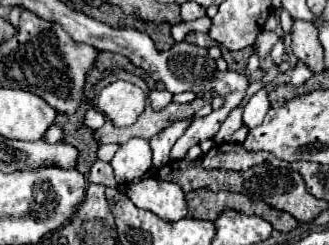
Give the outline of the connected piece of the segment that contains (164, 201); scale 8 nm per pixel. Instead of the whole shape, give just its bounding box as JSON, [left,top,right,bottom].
[127,178,189,222]

